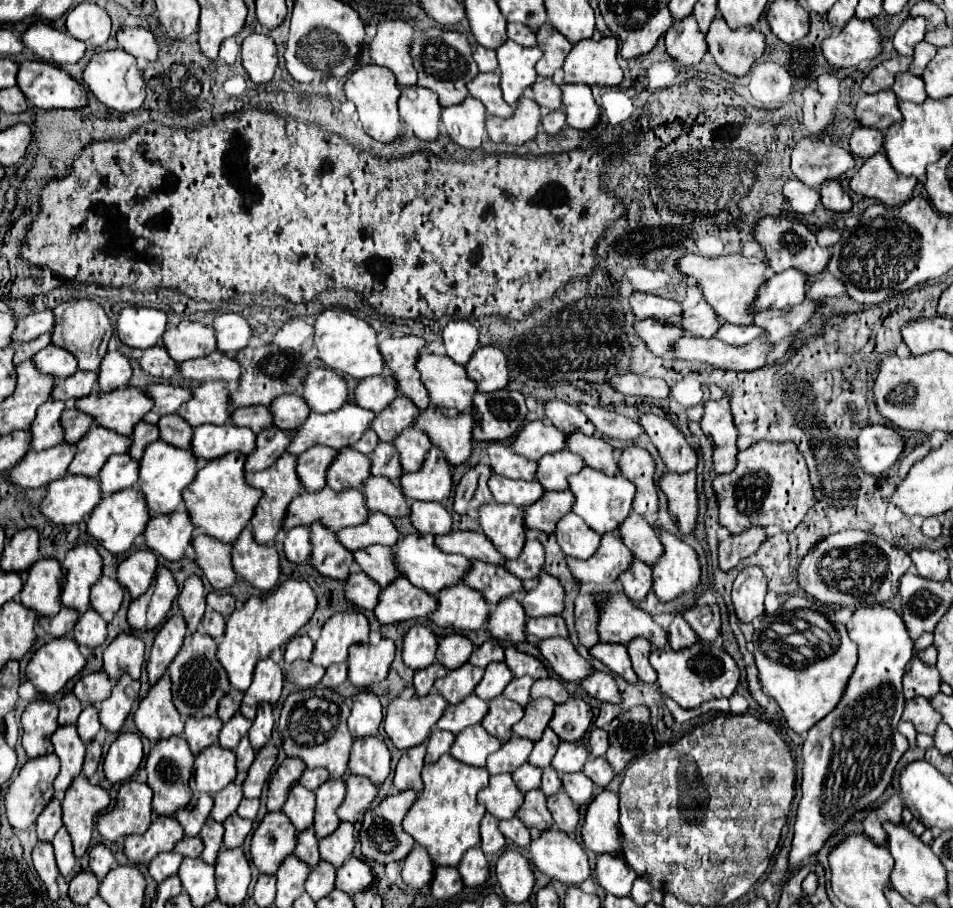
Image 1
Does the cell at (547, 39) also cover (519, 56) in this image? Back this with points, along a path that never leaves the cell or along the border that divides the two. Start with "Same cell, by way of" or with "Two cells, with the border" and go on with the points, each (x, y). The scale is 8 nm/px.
Two cells, with the border (537, 46), (542, 50), (543, 53), (541, 59), (536, 63), (535, 66), (539, 76)

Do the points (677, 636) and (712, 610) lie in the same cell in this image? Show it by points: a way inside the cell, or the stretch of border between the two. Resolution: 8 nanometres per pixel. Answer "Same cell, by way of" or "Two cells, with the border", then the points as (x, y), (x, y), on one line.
Two cells, with the border (681, 614), (682, 617), (684, 617), (684, 619), (686, 620), (686, 623), (688, 623), (688, 625), (694, 630), (694, 633), (696, 633), (699, 639)

